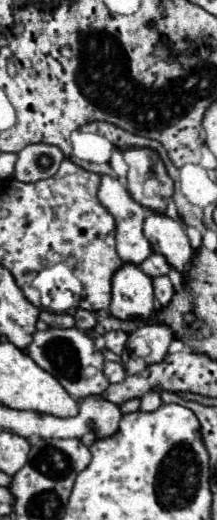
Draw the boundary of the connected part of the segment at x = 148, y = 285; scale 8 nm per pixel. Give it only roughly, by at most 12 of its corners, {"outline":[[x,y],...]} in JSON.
{"outline":[[138,265],[112,277],[110,313],[122,321],[154,313],[152,279]]}

